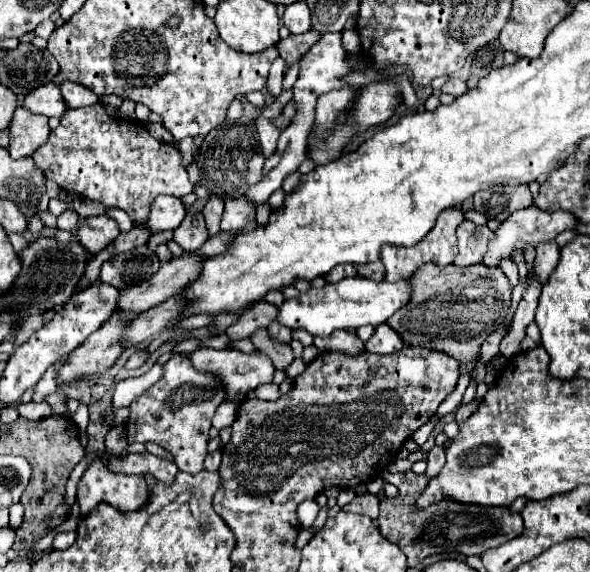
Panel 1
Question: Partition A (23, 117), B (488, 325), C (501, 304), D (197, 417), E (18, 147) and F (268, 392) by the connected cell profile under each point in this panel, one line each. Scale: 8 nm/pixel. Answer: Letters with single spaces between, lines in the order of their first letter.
A E
B C
D
F

